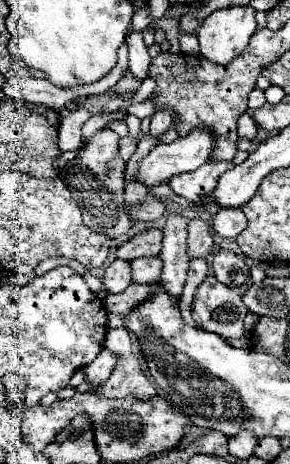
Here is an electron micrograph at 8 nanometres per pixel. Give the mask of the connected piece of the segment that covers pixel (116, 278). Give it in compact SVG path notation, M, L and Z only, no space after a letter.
M116 259L110 263L110 267L106 269L104 277L102 277L102 285L110 291L110 293L120 293L130 285L130 263Z

